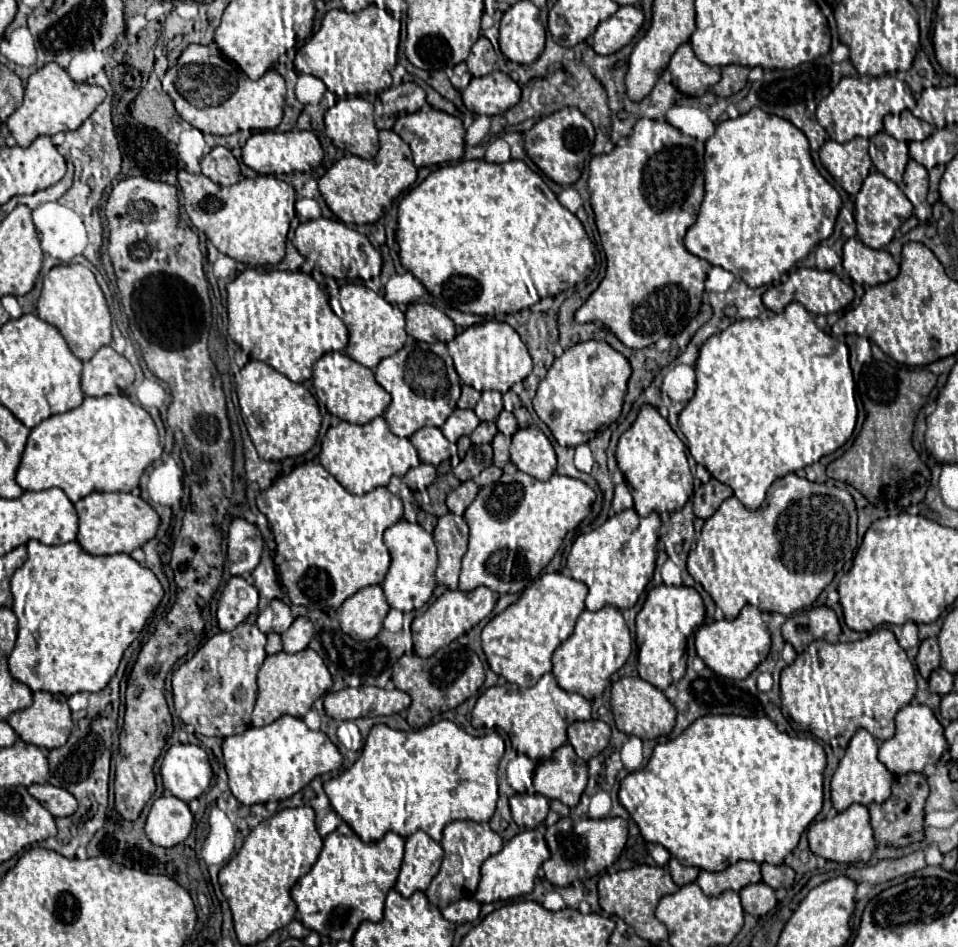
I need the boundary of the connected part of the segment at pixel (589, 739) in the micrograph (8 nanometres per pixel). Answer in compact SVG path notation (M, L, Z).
M600 719L576 721L568 727L568 743L584 761L596 757L610 741L610 727Z

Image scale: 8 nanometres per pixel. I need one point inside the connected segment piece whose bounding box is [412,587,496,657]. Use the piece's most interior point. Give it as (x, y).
(452, 614)

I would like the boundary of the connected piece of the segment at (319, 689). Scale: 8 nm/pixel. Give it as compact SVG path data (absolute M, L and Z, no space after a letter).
M304 649L300 653L288 655L284 651L268 655L264 665L258 671L258 699L252 711L252 725L264 727L274 723L282 715L304 717L312 703L322 697L332 687L330 671L326 669L324 661L318 657L316 651Z

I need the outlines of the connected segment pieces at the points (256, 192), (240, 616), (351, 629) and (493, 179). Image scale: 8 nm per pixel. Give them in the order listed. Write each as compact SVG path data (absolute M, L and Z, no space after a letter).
M188 171L178 173L178 183L192 225L204 231L220 253L250 267L278 265L284 259L288 227L297 217L296 192L292 185L272 175L258 175L256 179L240 179L230 187L220 187L208 177Z
M232 577L218 599L218 627L232 631L258 607L258 591L242 577Z
M380 585L360 589L340 605L338 621L346 635L354 641L370 641L382 629L382 621L388 613L388 603Z
M484 159L438 167L398 205L400 263L436 299L474 315L516 313L544 297L554 297L584 281L594 269L594 244L580 219L562 207L544 179L524 161L488 163Z

